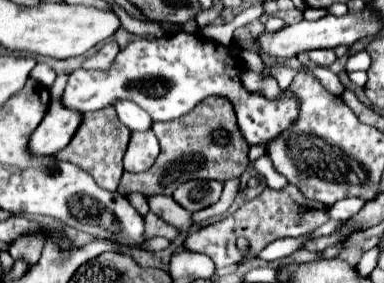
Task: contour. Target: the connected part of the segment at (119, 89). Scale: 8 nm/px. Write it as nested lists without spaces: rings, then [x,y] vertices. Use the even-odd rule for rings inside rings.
[[[175,33],[165,39],[135,39],[119,51],[109,69],[73,71],[63,93],[63,101],[71,109],[87,113],[115,105],[119,99],[129,99],[145,109],[153,121],[173,121],[189,113],[203,99],[221,95],[233,103],[237,127],[247,145],[269,147],[273,139],[297,123],[299,99],[291,91],[283,91],[277,99],[251,93],[243,85],[243,73],[245,63],[239,55],[229,55],[221,43],[201,35]]]

